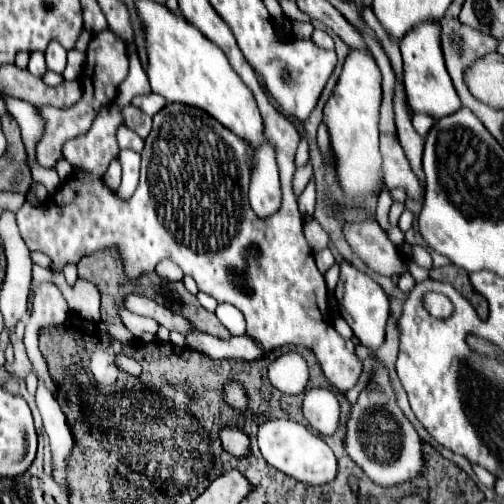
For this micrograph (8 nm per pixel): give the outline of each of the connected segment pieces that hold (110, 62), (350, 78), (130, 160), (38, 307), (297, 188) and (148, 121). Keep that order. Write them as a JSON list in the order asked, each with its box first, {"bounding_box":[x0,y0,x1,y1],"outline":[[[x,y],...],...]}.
[{"bounding_box":[36,28,128,168],"outline":[[[104,28],[100,32],[96,32],[92,36],[92,42],[88,44],[86,50],[86,64],[84,64],[84,72],[80,76],[80,84],[82,84],[82,98],[80,102],[76,102],[76,106],[60,110],[54,106],[40,106],[38,112],[44,120],[44,132],[42,138],[36,144],[36,162],[44,168],[54,168],[56,160],[62,158],[62,144],[66,140],[72,140],[80,134],[86,134],[98,114],[98,110],[110,102],[114,102],[118,86],[122,84],[122,80],[128,74],[128,52],[126,52],[126,42],[112,32],[110,28]]]},{"bounding_box":[324,50,382,198],"outline":[[[350,50],[342,66],[338,84],[324,108],[324,124],[328,126],[328,132],[330,132],[330,144],[338,162],[338,176],[340,176],[344,192],[350,198],[372,194],[374,190],[380,188],[380,182],[382,182],[382,172],[380,172],[382,156],[378,148],[378,114],[380,114],[380,100],[382,100],[382,74],[374,62],[376,60],[372,54],[364,54],[364,50]]]},{"bounding_box":[116,150,140,198],"outline":[[[120,150],[122,162],[122,184],[116,190],[120,198],[130,198],[138,186],[138,172],[140,172],[140,154],[134,150]]]},{"bounding_box":[24,284,68,398],"outline":[[[42,284],[34,294],[34,310],[26,324],[24,344],[26,344],[26,352],[32,362],[34,372],[44,378],[54,398],[58,396],[58,384],[50,378],[46,362],[38,350],[38,330],[44,326],[52,326],[52,324],[64,324],[66,318],[68,318],[68,304],[64,296],[60,296],[60,290],[52,284]]]},{"bounding_box":[292,160,313,197],"outline":[[[310,160],[305,166],[297,168],[292,181],[294,193],[297,197],[300,196],[306,184],[311,180],[312,173],[313,168]]]},{"bounding_box":[124,106,152,138],"outline":[[[126,106],[124,110],[124,116],[126,116],[126,126],[130,130],[134,130],[140,138],[146,138],[150,134],[150,128],[152,128],[152,118],[148,114],[144,114],[142,110],[134,108],[134,106]]]}]

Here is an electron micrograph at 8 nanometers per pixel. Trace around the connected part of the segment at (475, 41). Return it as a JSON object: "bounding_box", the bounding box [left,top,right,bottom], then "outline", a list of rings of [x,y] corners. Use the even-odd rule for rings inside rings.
{"bounding_box":[440,18,498,104],"outline":[[[442,18],[440,22],[442,22],[442,50],[444,50],[448,74],[454,82],[458,96],[464,100],[464,104],[470,104],[474,102],[474,98],[464,86],[462,80],[464,68],[470,66],[478,56],[494,52],[498,42],[492,36],[486,36],[470,26],[460,24],[460,20]]]}

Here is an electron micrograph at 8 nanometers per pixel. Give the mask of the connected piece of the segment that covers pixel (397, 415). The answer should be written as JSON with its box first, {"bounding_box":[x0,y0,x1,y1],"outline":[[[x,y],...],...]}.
{"bounding_box":[346,374,424,486],"outline":[[[376,374],[370,390],[364,390],[358,402],[352,406],[346,434],[348,456],[368,474],[368,478],[380,486],[394,486],[416,478],[424,470],[422,460],[422,440],[400,412],[390,386],[386,384],[386,374]]]}

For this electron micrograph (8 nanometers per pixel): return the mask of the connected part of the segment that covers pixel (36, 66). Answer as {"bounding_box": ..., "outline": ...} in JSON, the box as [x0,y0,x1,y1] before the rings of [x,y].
{"bounding_box":[28,52,46,78],"outline":[[[32,52],[30,54],[30,64],[28,64],[28,72],[42,78],[42,74],[46,72],[46,62],[44,62],[44,54],[42,52]]]}

